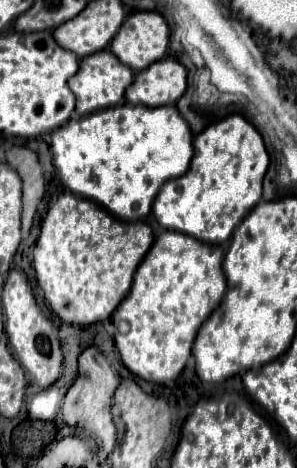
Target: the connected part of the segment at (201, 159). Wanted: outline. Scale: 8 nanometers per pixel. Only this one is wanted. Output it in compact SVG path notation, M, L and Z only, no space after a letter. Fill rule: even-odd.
M240 114L208 126L194 138L194 158L186 174L168 180L154 200L154 216L160 226L188 234L208 244L222 244L232 230L260 202L262 180L270 158L262 136Z

